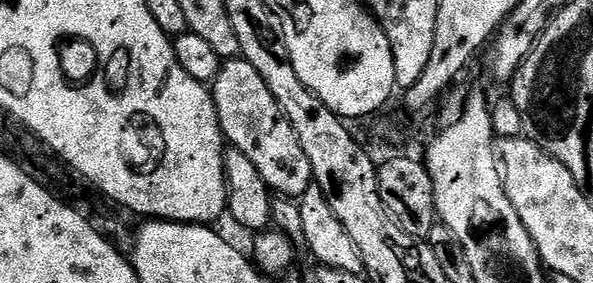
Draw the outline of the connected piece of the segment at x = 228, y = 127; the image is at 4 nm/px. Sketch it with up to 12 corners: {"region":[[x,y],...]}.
{"region":[[242,56],[210,89],[225,143],[273,195],[299,200],[310,160]]}

